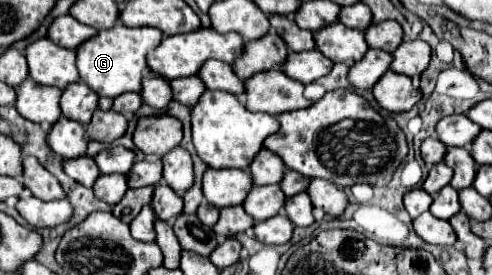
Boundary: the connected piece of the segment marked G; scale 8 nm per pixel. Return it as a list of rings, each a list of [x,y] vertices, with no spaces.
[[[115,24],[109,30],[99,30],[93,38],[85,40],[77,48],[77,68],[79,78],[99,96],[115,98],[123,92],[139,92],[141,90],[141,76],[147,68],[145,56],[149,48],[159,44],[163,32],[157,28],[127,28],[123,24]]]

